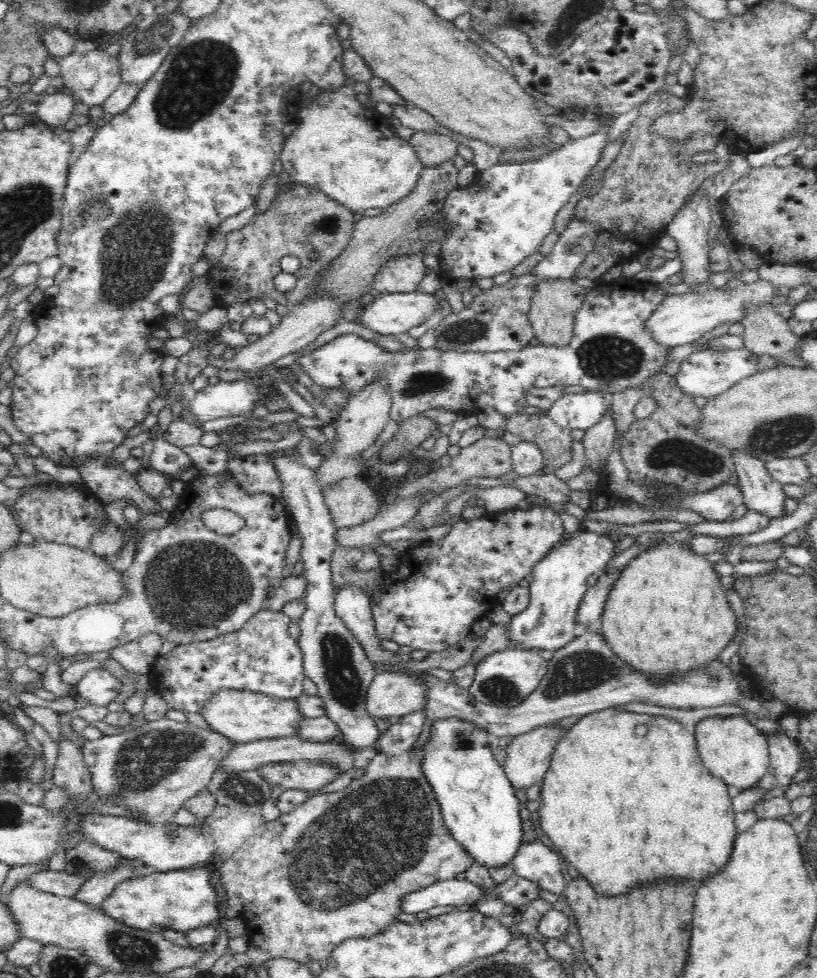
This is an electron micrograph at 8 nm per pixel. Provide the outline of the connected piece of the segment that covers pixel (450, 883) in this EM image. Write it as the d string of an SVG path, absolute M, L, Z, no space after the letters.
M450 879L434 881L432 886L406 894L401 898L402 912L416 915L418 912L426 912L434 906L452 905L456 908L461 904L474 906L484 897L484 891L466 879Z

